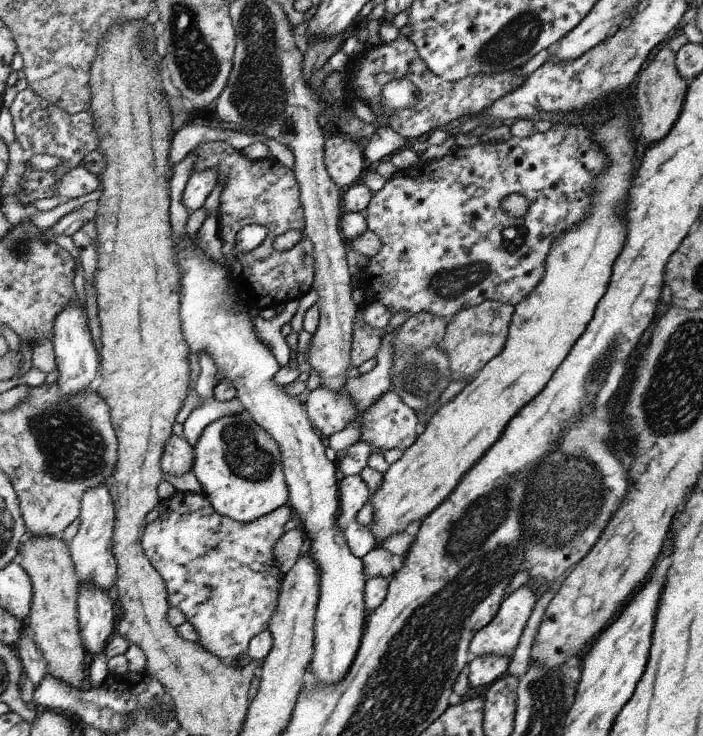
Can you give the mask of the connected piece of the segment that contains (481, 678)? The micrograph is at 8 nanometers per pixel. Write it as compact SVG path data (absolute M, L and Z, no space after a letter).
M494 654L471 657L468 664L470 686L478 688L478 686L494 684L498 678L506 675L511 660L512 656L508 658L508 656L494 656Z

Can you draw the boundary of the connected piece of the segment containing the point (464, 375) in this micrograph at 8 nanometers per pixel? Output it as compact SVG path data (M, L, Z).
M487 300L480 305L459 310L447 321L441 346L450 358L452 381L474 378L485 364L504 350L514 309L515 306Z

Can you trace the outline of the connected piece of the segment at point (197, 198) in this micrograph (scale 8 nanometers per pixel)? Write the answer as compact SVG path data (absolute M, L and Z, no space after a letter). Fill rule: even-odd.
M208 168L204 172L192 174L185 186L182 203L189 212L200 210L217 183L218 172L216 170Z

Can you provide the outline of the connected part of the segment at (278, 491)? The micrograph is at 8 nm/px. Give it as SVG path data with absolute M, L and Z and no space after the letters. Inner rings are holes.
M246 409L242 414L224 416L224 418L208 424L193 450L195 457L191 470L201 484L205 497L220 516L247 523L288 504L289 492L283 473L282 457L280 456L278 443L264 428L260 428L254 422Z

